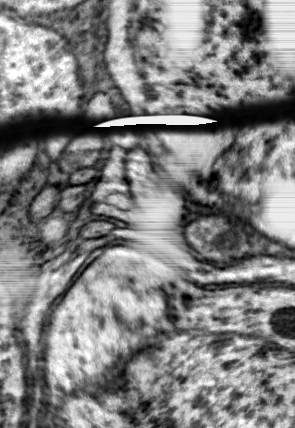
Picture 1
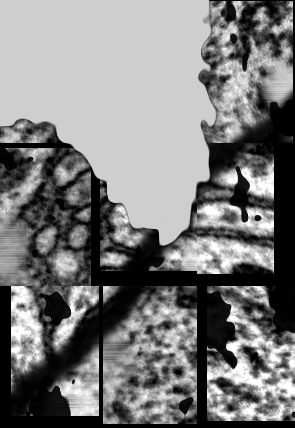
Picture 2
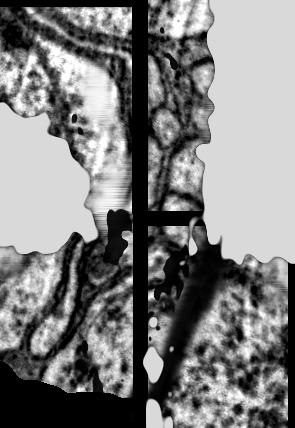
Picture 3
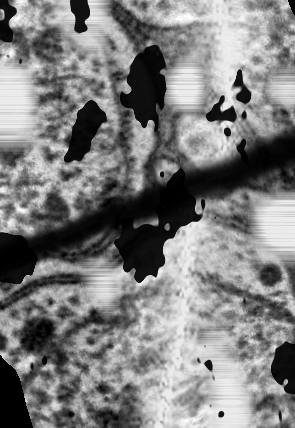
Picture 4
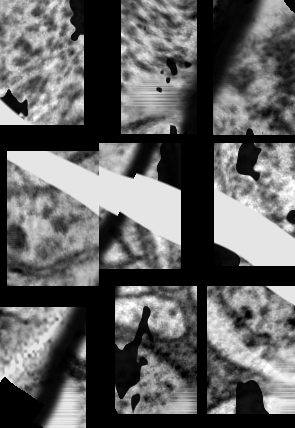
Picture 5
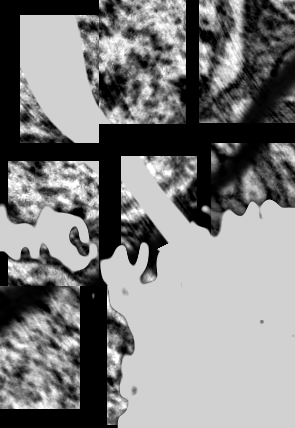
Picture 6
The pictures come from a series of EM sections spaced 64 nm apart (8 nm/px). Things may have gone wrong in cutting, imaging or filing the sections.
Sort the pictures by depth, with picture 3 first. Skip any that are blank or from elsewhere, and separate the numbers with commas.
3, 4, 5, 2, 1, 6

